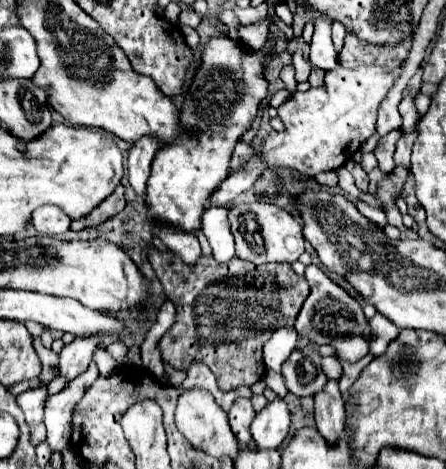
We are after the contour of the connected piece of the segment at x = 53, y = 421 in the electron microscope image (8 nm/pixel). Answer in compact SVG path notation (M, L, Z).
M91 362L89 368L77 378L73 378L63 392L49 396L45 406L45 426L47 426L47 442L53 452L63 452L69 446L73 430L71 412L83 398L85 390L97 380L97 376L99 376L97 364Z

